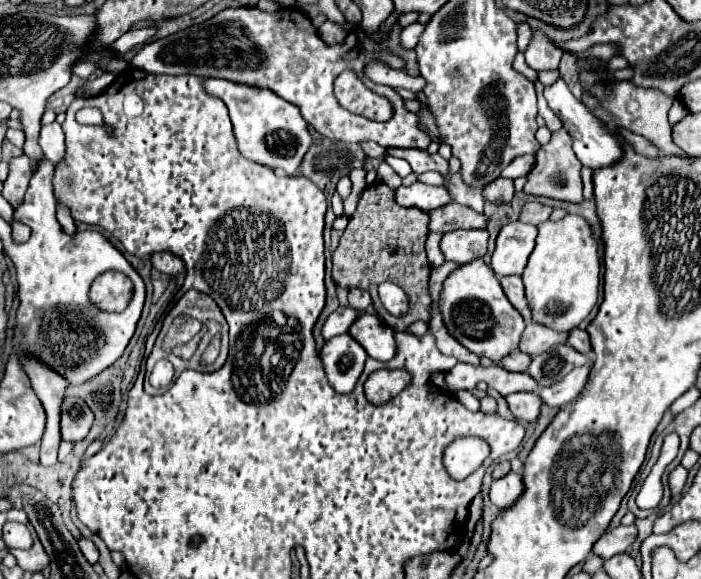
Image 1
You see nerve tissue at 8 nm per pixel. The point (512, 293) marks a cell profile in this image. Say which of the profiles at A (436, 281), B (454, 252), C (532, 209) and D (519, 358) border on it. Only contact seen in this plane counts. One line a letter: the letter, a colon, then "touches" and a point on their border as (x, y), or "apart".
A: apart
B: apart
C: apart
D: apart

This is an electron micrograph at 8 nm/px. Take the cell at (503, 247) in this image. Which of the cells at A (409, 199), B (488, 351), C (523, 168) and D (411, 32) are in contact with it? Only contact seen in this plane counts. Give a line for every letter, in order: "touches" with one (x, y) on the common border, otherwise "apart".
A: apart
B: touches (493, 271)
C: apart
D: apart

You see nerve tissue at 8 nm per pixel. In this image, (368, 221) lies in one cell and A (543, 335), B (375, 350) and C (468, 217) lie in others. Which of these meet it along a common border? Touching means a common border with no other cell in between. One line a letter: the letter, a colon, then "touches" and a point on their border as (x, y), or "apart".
A: apart
B: touches (386, 323)
C: touches (430, 221)

